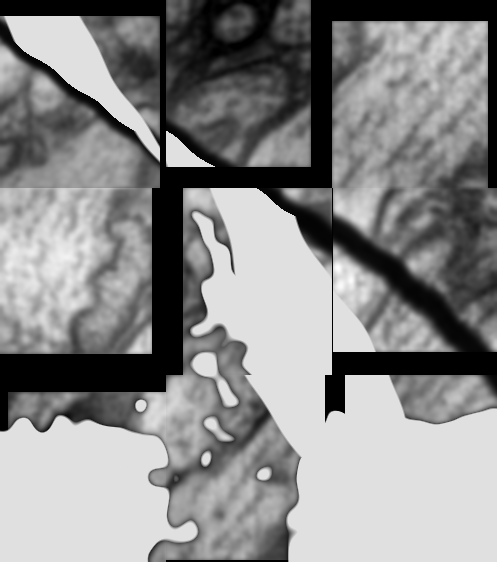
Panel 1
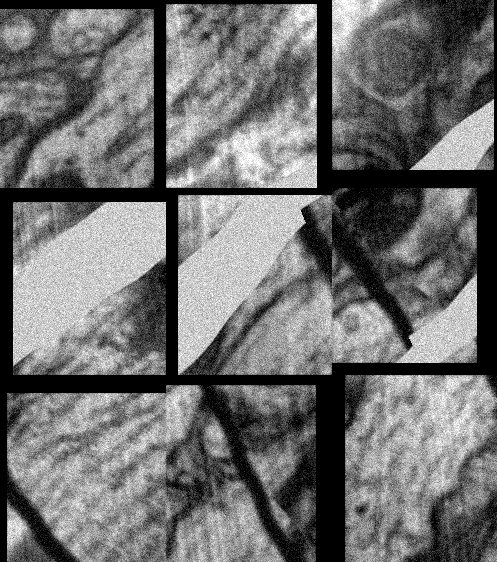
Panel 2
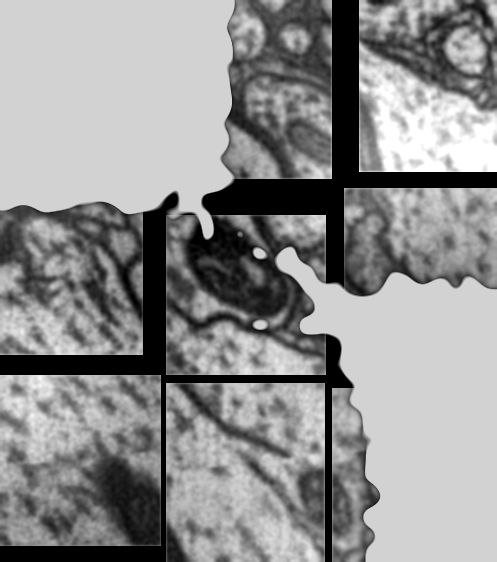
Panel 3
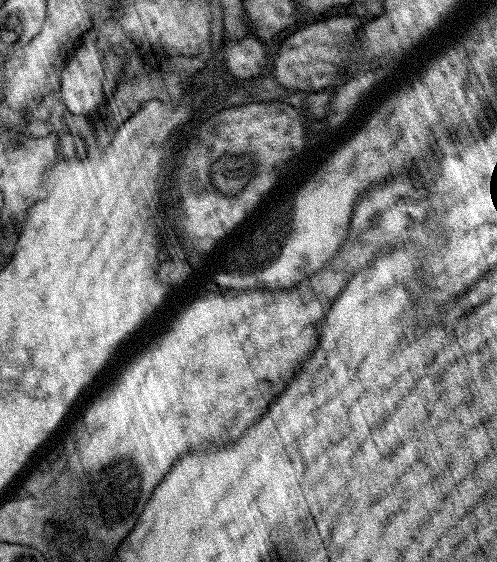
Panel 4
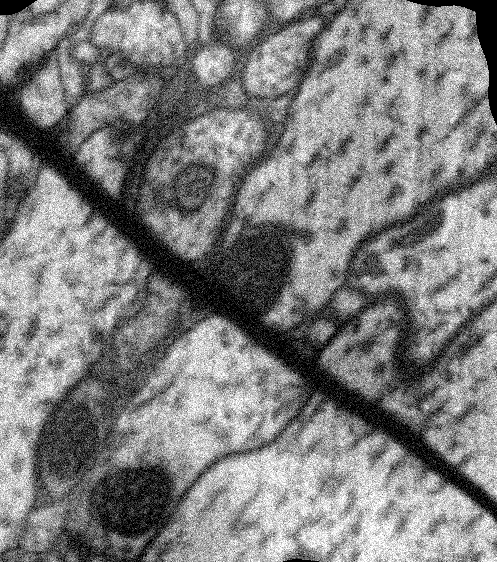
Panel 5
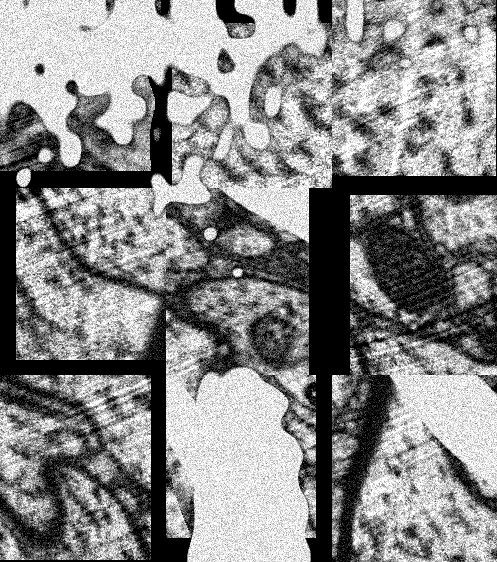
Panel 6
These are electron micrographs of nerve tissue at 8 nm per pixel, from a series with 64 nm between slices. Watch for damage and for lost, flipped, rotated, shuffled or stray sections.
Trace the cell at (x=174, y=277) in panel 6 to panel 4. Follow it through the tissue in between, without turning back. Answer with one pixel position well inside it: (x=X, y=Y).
(x=317, y=104)

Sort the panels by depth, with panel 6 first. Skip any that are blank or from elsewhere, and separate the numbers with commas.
6, 5, 4, 1, 2, 3

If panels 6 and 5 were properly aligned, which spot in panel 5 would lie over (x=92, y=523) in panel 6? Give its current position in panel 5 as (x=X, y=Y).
(x=354, y=368)

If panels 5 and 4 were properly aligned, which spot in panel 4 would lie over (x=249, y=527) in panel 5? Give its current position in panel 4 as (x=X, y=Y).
(x=218, y=532)

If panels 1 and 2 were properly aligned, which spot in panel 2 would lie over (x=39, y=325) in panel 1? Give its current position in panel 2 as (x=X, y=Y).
(x=399, y=518)

